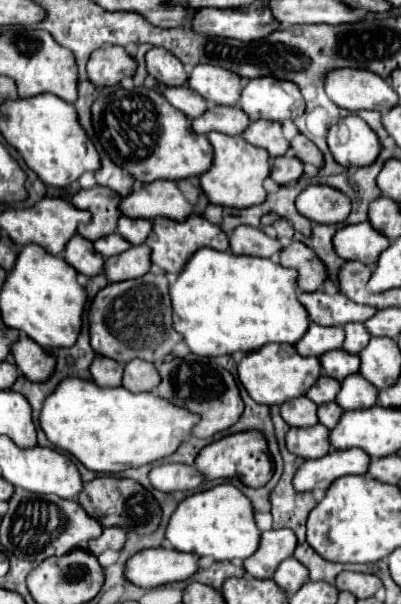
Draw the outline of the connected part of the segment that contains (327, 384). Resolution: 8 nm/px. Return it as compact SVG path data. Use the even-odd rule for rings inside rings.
M320 376L316 380L316 384L306 392L306 396L316 404L326 404L326 402L332 402L336 398L338 390L340 390L340 382L338 380L328 378L328 376Z

